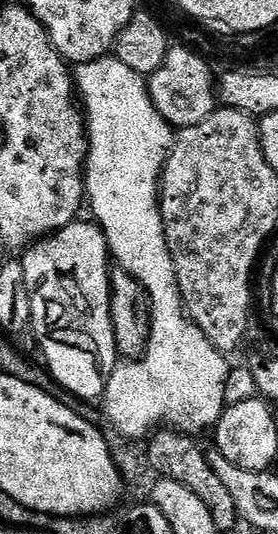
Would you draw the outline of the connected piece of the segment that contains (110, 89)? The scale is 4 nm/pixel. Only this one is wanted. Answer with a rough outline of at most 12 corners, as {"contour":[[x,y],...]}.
{"contour":[[116,57],[79,66],[88,207],[148,293],[146,355],[100,400],[139,441],[198,437],[232,367],[188,318],[166,244],[175,132]]}

